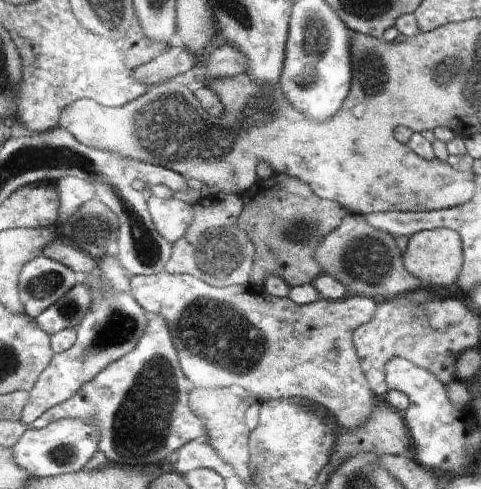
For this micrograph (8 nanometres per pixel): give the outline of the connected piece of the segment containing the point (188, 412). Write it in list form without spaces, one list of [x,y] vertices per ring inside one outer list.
[[[148,314],[145,335],[138,340],[138,346],[132,352],[128,352],[121,359],[114,360],[104,368],[96,378],[84,384],[84,388],[78,391],[78,396],[49,408],[44,415],[39,416],[30,425],[32,429],[41,429],[53,421],[64,418],[80,418],[80,420],[98,424],[101,432],[100,449],[106,455],[112,465],[128,465],[142,467],[158,464],[166,460],[184,444],[192,441],[208,443],[208,434],[204,430],[202,420],[198,418],[190,408],[189,394],[193,384],[184,376],[180,366],[174,341],[166,322],[162,316]]]

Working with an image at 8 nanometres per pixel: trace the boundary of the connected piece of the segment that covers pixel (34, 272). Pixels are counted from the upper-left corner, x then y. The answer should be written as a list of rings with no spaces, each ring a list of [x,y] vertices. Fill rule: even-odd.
[[[43,254],[22,267],[17,282],[25,313],[34,319],[67,296],[75,286],[74,271]]]

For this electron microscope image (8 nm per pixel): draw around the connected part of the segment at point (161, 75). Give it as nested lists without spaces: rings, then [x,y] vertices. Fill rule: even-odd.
[[[176,47],[168,48],[159,54],[154,60],[148,62],[148,64],[140,65],[136,67],[132,76],[146,84],[147,87],[158,86],[164,81],[172,81],[174,76],[188,72],[190,69],[196,67],[196,56],[190,54],[186,48]]]

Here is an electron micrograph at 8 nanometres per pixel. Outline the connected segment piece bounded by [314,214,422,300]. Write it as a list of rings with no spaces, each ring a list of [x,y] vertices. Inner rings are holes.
[[[348,214],[344,218],[344,222],[334,228],[324,240],[322,244],[314,250],[314,258],[318,260],[318,264],[324,268],[325,274],[330,274],[334,276],[338,282],[341,282],[348,290],[349,294],[352,295],[362,295],[365,297],[370,297],[371,299],[378,298],[394,298],[394,296],[400,296],[406,292],[412,292],[412,290],[418,290],[418,286],[422,286],[422,282],[414,276],[410,276],[406,272],[403,264],[403,256],[400,256],[399,248],[396,248],[396,241],[390,234],[382,232],[382,230],[376,230],[372,228],[370,224],[366,224],[366,220],[362,216],[354,216],[354,214]]]

